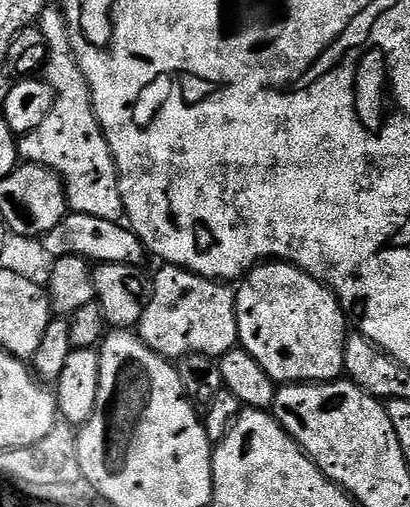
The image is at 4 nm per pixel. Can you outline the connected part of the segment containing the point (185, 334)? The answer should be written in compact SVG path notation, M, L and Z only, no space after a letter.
M166 264L152 276L152 287L142 321L136 325L136 335L152 351L171 362L197 352L220 358L238 344L235 295L235 289L229 283L210 280L187 268Z

